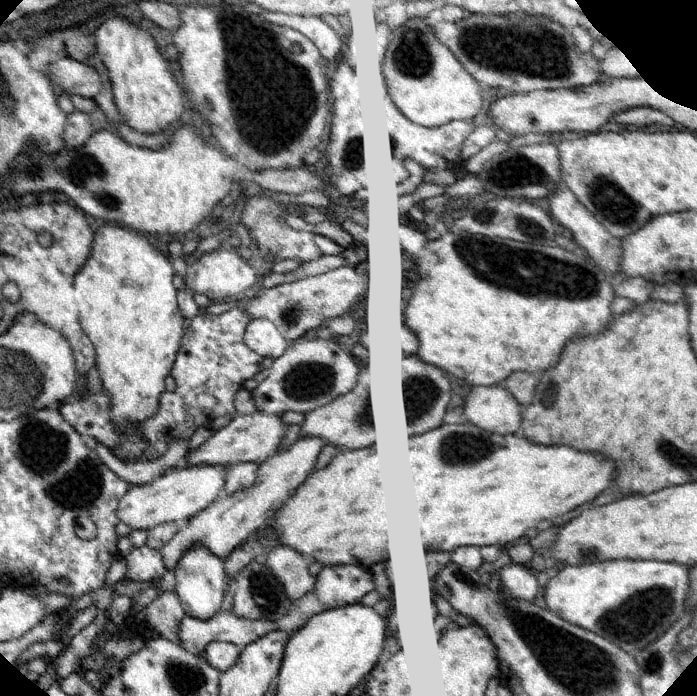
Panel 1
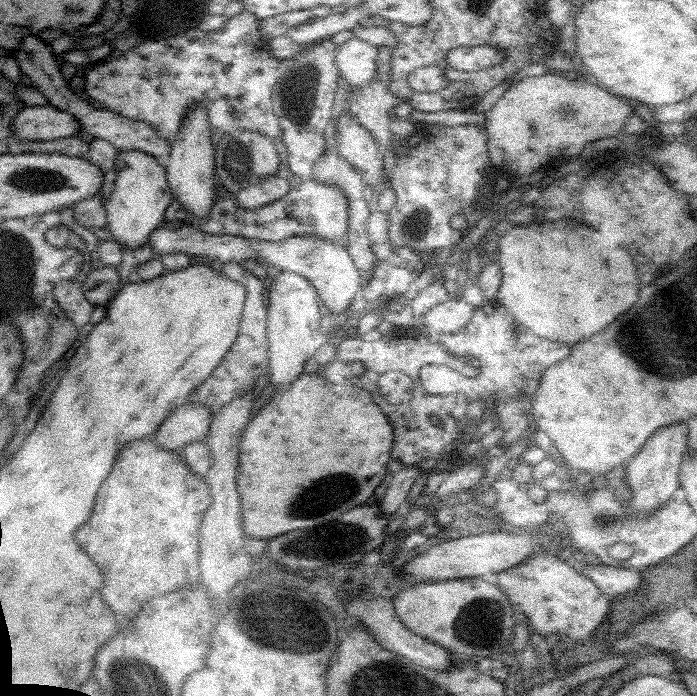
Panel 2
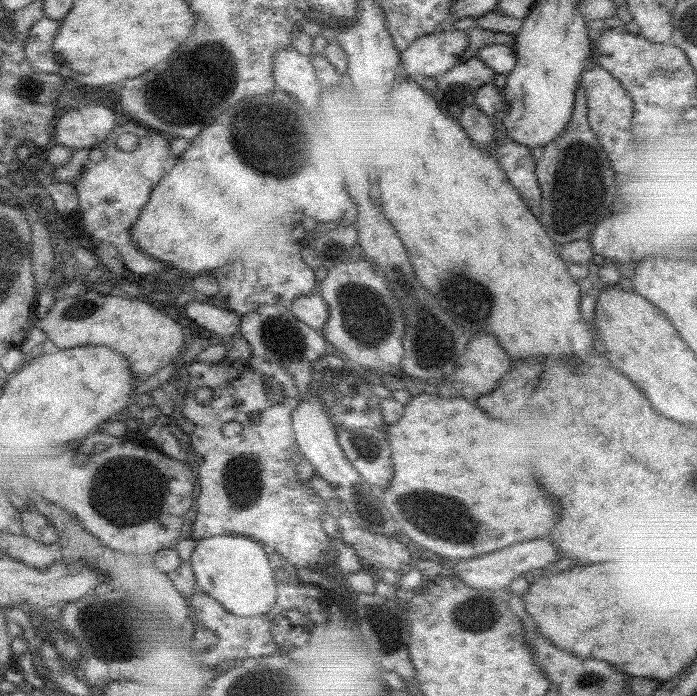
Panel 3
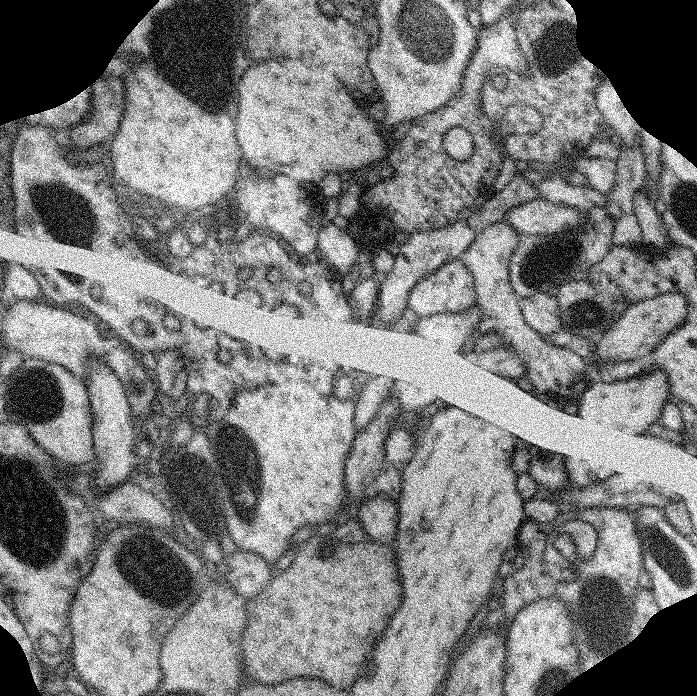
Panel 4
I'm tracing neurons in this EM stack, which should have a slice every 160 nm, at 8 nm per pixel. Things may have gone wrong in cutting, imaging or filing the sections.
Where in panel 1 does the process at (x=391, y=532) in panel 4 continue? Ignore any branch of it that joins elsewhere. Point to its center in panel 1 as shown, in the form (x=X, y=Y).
(x=495, y=409)

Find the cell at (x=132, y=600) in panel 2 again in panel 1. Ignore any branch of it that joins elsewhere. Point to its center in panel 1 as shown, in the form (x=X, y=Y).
(x=635, y=391)

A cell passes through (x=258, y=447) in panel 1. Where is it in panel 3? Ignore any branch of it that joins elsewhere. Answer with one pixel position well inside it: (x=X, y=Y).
(x=255, y=164)

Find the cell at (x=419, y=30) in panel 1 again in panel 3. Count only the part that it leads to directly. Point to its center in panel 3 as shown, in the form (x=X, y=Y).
(x=234, y=569)

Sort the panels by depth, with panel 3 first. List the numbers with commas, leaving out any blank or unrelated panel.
3, 1, 4, 2

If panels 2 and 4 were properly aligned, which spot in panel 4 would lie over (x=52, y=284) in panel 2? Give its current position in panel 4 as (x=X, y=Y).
(x=559, y=573)

